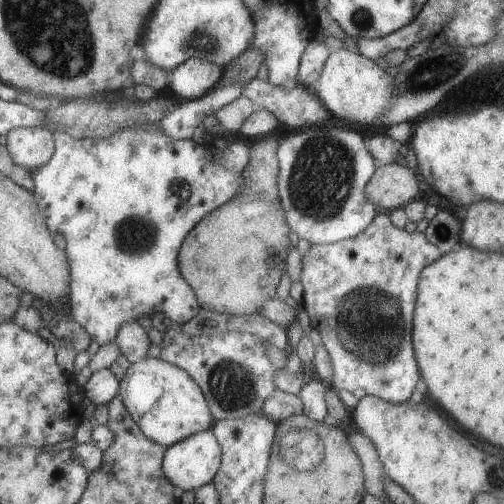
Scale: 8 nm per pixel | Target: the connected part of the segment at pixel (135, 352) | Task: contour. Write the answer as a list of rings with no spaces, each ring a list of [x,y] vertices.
[[[138,321],[125,322],[114,341],[119,346],[121,354],[131,363],[146,358],[152,345],[148,333]]]

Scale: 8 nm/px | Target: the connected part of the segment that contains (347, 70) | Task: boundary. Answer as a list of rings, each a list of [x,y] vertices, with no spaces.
[[[348,49],[332,50],[325,62],[314,94],[326,108],[352,124],[382,125],[379,119],[390,110],[395,98],[395,78],[380,68],[376,61]]]

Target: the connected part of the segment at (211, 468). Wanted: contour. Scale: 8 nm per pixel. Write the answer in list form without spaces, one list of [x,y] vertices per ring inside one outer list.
[[[210,428],[167,447],[163,456],[163,473],[178,493],[185,490],[197,490],[200,486],[212,482],[220,468],[221,458],[220,443]]]

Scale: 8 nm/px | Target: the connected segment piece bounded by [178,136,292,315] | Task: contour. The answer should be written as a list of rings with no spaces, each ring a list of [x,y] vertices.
[[[267,136],[250,146],[250,162],[241,172],[243,183],[238,194],[203,216],[182,243],[178,257],[179,269],[184,280],[194,289],[202,309],[249,315],[258,313],[268,300],[277,296],[277,286],[287,272],[286,257],[292,249],[288,235],[291,228],[285,219],[279,197],[278,140],[277,136]]]

